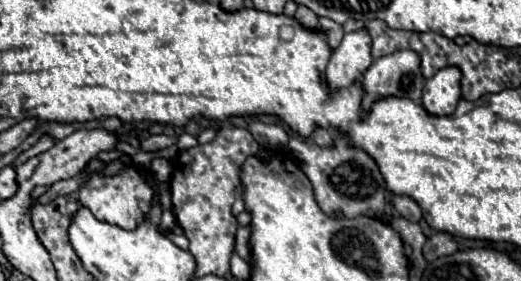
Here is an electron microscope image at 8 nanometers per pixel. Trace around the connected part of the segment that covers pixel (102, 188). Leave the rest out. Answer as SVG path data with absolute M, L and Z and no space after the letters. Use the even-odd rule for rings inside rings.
M95 158L85 166L85 172L89 174L91 180L81 186L79 204L87 206L97 220L117 224L117 226L121 226L125 230L137 228L137 224L141 224L147 218L151 202L153 202L153 188L147 186L147 172L139 170L137 166L127 166L119 174L107 178L107 176L97 174L103 166L105 164L95 160Z

